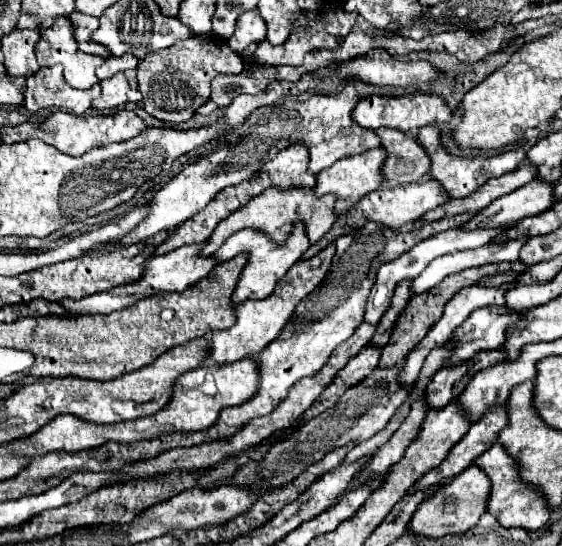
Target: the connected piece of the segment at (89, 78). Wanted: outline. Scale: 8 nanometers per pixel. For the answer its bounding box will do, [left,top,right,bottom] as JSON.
[36,17,104,89]

